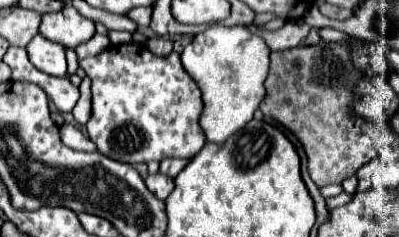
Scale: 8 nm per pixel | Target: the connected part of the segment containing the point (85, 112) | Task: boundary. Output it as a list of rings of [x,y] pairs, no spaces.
[[[85,77],[81,87],[79,87],[81,97],[79,97],[79,101],[77,101],[75,109],[73,109],[73,117],[75,117],[75,121],[79,125],[85,125],[89,121],[89,117],[91,117],[91,89],[89,87],[91,87],[91,81],[89,81],[89,77]]]

